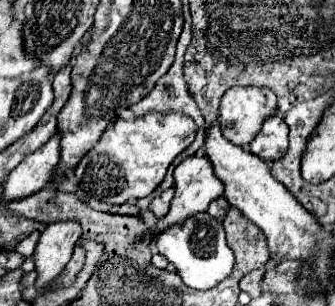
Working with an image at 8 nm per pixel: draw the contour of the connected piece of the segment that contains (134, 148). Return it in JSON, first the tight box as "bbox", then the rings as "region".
{"bbox":[76,113,196,205],"region":[[[146,113],[144,117],[136,117],[132,121],[116,119],[116,123],[102,133],[98,145],[94,145],[94,149],[82,157],[76,169],[80,189],[88,199],[104,201],[110,205],[122,205],[148,197],[162,183],[170,163],[194,141],[194,135],[196,135],[196,125],[184,113]]]}

